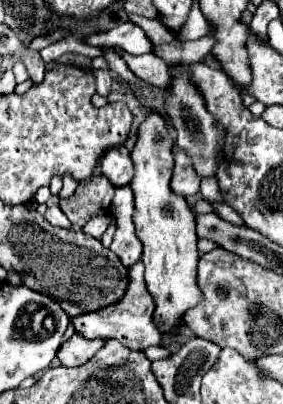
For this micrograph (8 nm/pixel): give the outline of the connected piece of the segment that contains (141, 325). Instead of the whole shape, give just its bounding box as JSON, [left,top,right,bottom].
[71,261,163,351]

